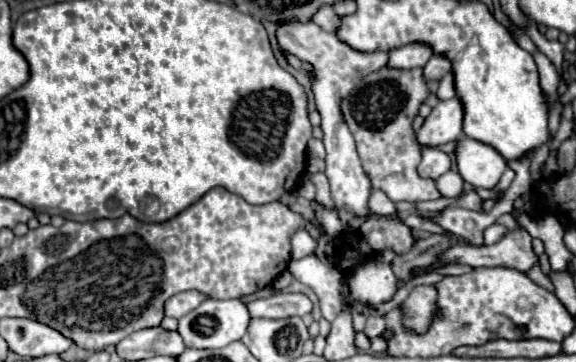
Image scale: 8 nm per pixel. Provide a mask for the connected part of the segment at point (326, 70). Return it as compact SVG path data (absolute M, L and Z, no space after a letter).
M297 18L285 20L277 26L277 42L285 52L297 56L301 62L311 66L311 76L309 76L311 90L315 96L315 106L321 114L323 144L327 150L325 176L329 180L331 198L333 198L335 206L337 208L345 206L359 216L369 216L371 212L367 208L367 200L371 194L371 182L361 168L355 140L353 140L349 128L345 128L345 118L341 116L341 100L345 100L345 96L349 96L349 92L353 92L353 88L357 86L357 80L361 80L361 76L367 76L369 72L375 72L377 68L383 68L387 64L387 52L371 52L371 54L357 52L357 50L349 48L347 44L343 44L335 34L321 30L317 24L313 24L313 20L301 22Z

